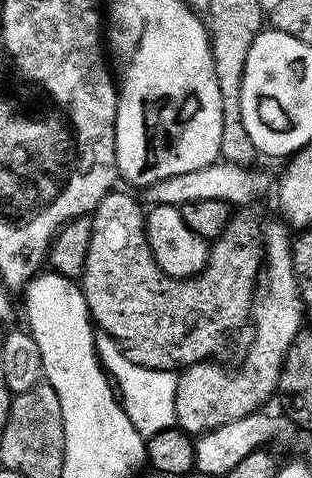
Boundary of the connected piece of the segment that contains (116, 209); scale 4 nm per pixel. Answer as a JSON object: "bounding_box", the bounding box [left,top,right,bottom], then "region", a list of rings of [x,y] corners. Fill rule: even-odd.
{"bounding_box":[81,188,263,372],"region":[[[116,188],[95,206],[91,218],[93,236],[89,240],[81,289],[92,323],[117,342],[129,360],[137,365],[175,372],[192,366],[194,362],[206,362],[219,356],[215,354],[222,352],[227,337],[252,321],[257,283],[263,269],[261,221],[247,208],[240,210],[243,210],[240,214],[239,211],[232,213],[223,235],[210,243],[202,274],[194,274],[191,278],[170,278],[157,264],[147,243],[145,210],[139,207],[133,195]]]}

